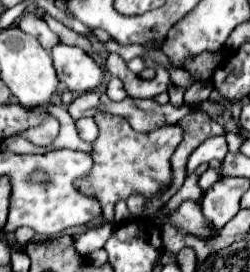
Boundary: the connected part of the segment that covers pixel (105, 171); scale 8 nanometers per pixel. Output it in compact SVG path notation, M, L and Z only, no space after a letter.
M97 113L95 123L99 127L99 135L93 141L93 167L91 171L75 181L75 187L89 197L95 197L103 207L103 217L107 223L113 223L113 209L117 201L127 201L129 195L141 195L145 201L159 197L171 185L171 155L177 145L183 141L183 127L163 127L151 133L137 133L131 125L119 117L109 113Z

